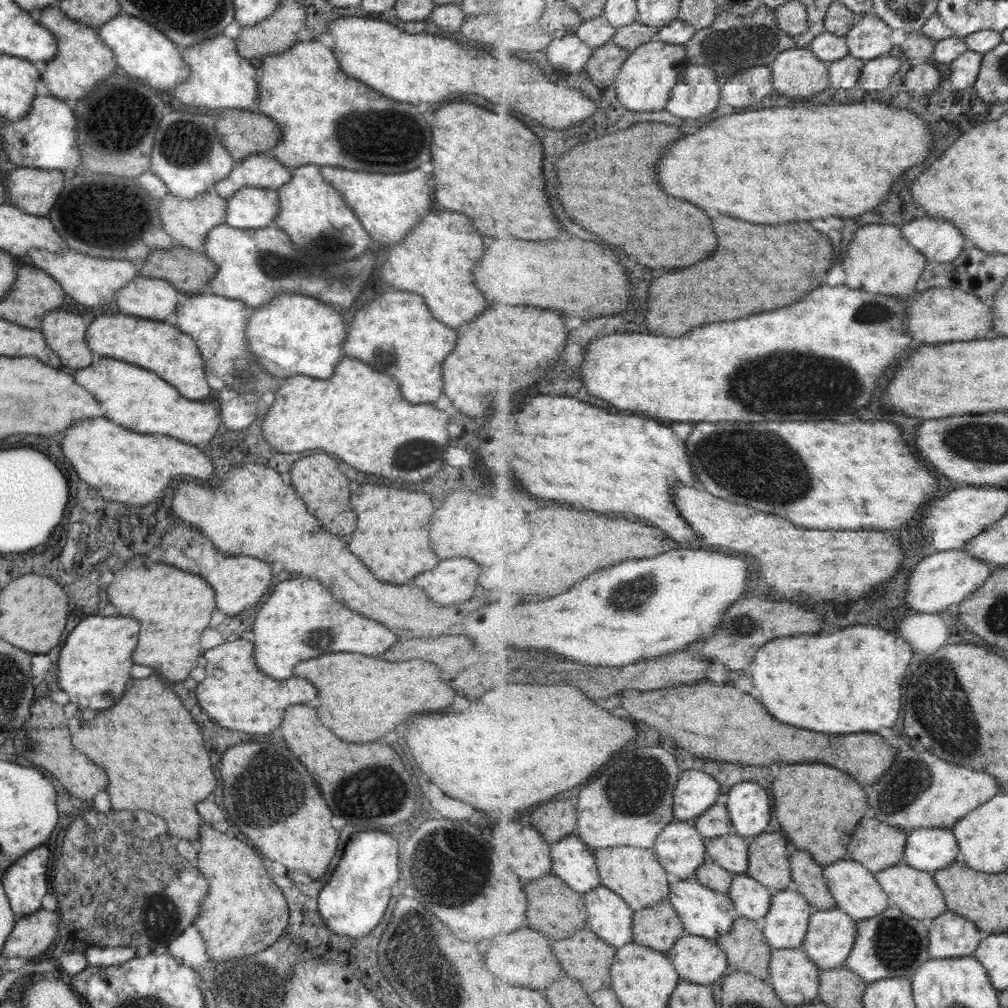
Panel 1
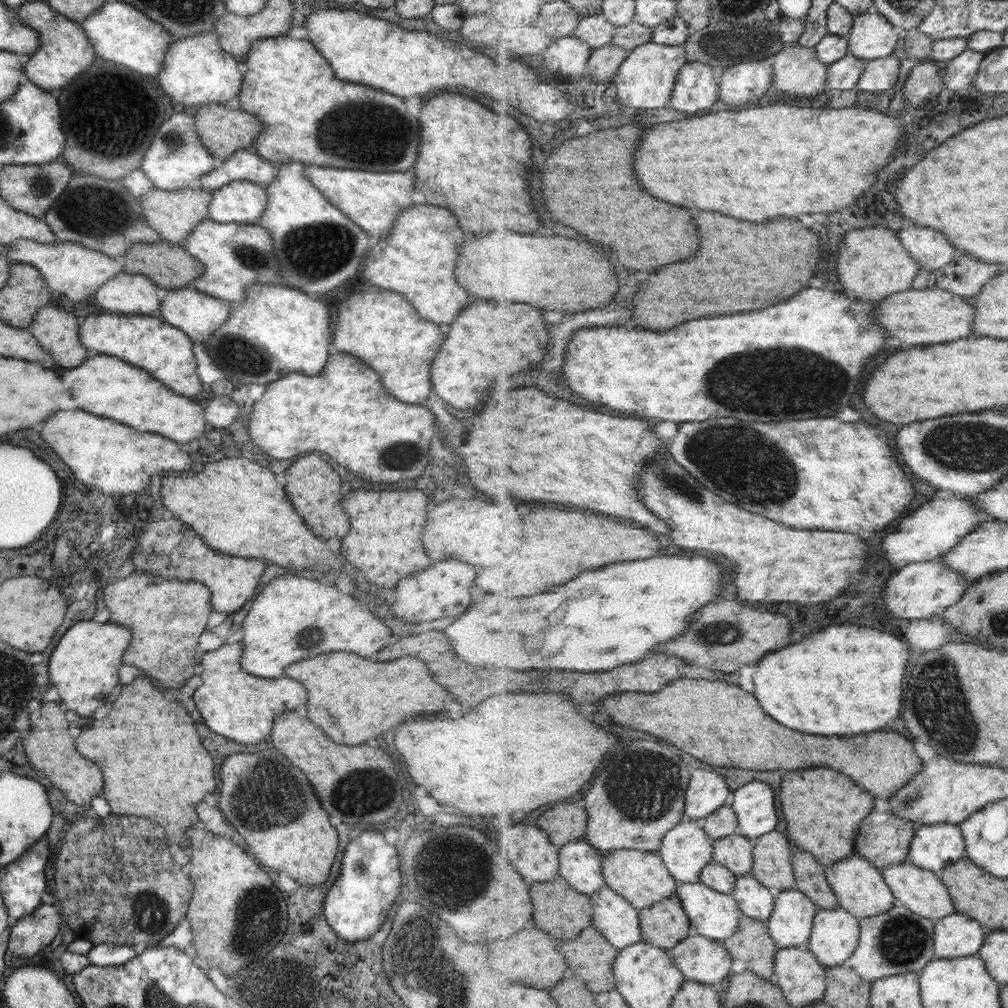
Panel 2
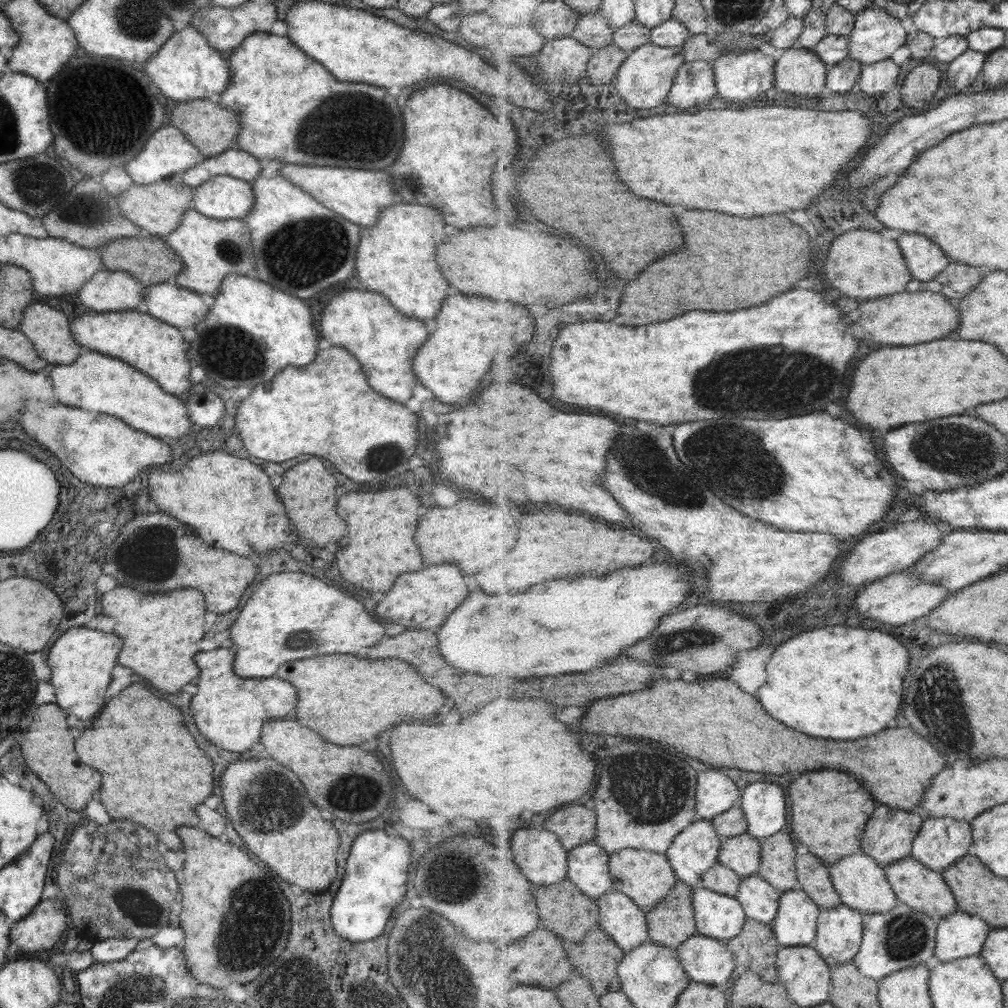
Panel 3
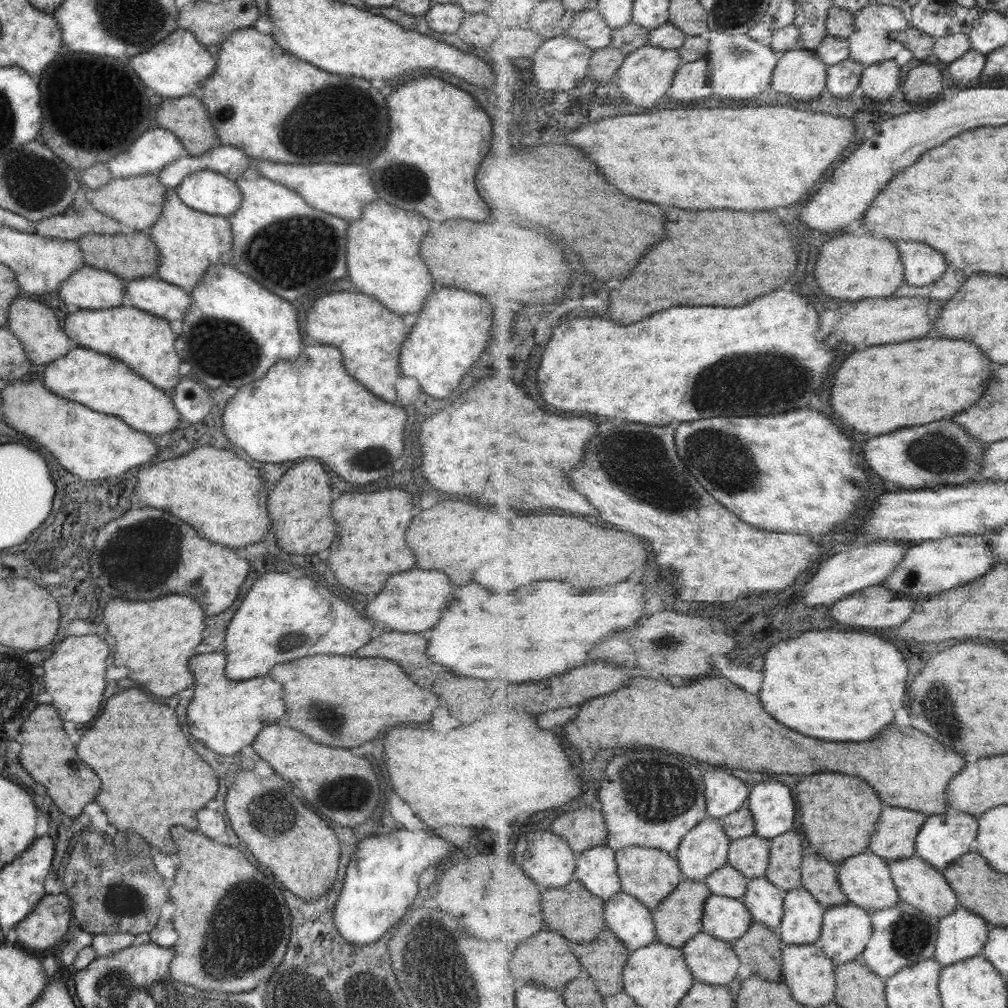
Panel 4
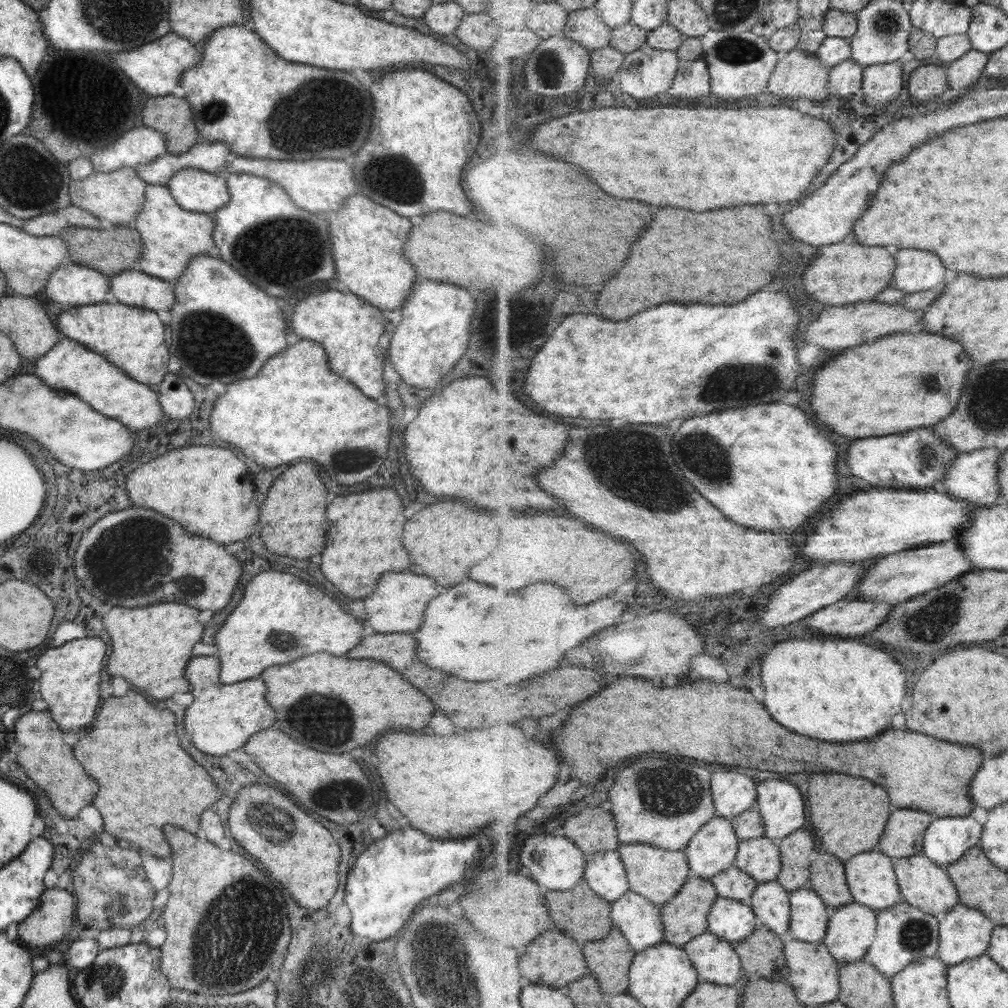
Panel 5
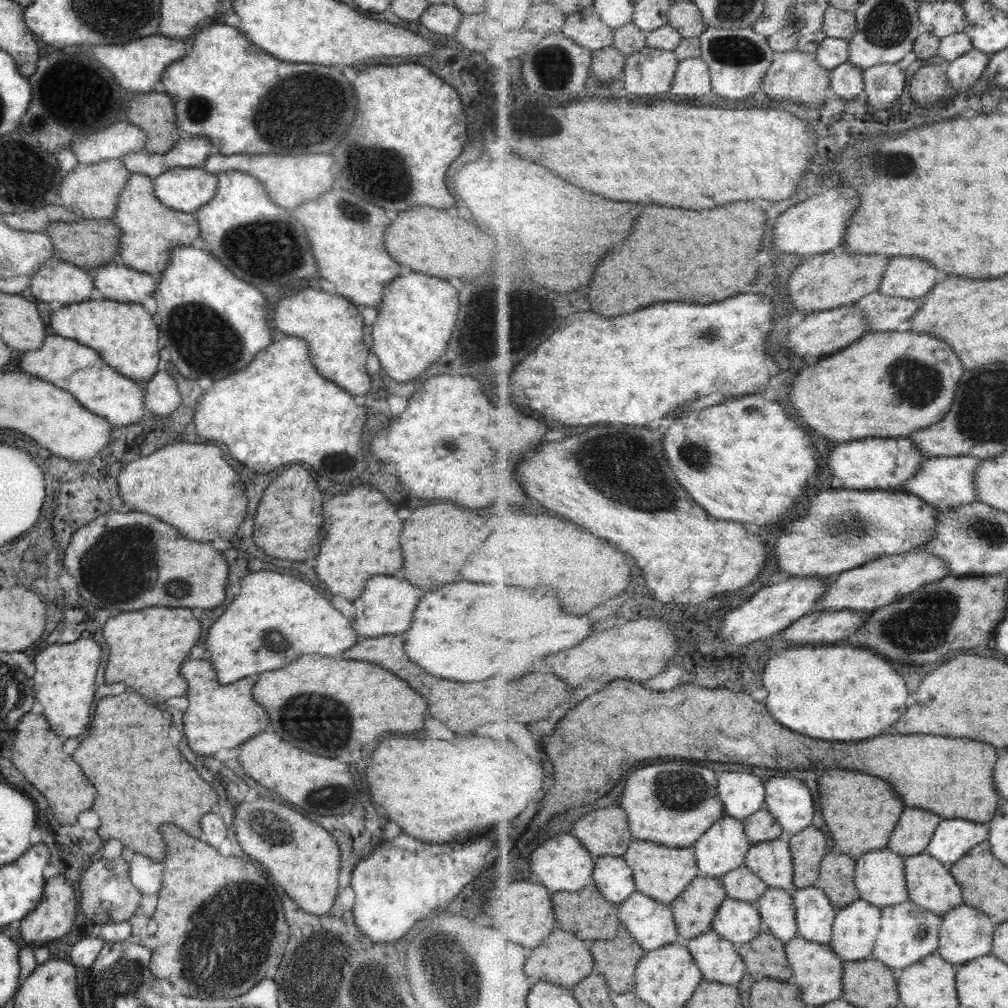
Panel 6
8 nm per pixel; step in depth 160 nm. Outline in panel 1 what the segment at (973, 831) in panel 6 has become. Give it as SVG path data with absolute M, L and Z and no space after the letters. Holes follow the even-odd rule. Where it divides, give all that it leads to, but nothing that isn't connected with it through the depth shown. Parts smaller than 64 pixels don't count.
M921 828L908 832L906 863L932 873L952 865L960 843L951 828Z

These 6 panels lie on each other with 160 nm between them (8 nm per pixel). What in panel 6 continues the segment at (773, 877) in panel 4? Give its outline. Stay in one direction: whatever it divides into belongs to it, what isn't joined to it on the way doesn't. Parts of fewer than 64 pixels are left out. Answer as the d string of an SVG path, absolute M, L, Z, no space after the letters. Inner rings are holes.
M811 825L788 839L795 862L794 886L797 889L815 887L820 877L824 856L833 850L831 838L825 828L820 830Z

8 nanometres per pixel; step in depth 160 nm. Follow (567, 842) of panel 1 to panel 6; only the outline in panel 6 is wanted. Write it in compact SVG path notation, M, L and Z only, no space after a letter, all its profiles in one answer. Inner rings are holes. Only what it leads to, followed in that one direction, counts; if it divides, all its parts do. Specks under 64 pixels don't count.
M603 855L596 858L593 871L593 884L604 894L606 899L620 904L637 892L636 879L632 866L624 857Z

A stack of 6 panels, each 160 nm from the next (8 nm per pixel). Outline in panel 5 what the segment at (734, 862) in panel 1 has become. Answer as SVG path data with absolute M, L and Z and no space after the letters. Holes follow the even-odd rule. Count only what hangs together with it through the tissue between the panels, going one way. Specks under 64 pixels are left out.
M767 835L741 841L734 866L752 875L759 882L777 881L783 869L779 841Z

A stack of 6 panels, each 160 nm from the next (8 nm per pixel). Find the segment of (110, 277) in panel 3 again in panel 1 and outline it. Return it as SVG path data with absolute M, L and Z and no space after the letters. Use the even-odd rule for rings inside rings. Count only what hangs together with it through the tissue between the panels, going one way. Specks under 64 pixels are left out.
M138 275L116 292L113 307L119 310L119 314L125 312L134 317L164 322L169 314L176 312L179 293L166 279Z

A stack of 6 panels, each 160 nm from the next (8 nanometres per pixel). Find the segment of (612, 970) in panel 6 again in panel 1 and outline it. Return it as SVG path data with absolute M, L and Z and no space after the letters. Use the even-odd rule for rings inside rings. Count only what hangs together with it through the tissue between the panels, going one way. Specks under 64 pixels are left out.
M577 931L569 940L555 942L553 950L566 974L578 978L585 990L598 991L612 986L611 964L619 948L607 944L595 932Z

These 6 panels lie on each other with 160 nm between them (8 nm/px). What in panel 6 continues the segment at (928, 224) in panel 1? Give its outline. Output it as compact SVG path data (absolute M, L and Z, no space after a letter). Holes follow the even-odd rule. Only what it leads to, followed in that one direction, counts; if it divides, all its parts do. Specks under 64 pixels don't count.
M897 256L889 260L880 290L883 294L901 298L923 298L937 282L937 268L921 258Z

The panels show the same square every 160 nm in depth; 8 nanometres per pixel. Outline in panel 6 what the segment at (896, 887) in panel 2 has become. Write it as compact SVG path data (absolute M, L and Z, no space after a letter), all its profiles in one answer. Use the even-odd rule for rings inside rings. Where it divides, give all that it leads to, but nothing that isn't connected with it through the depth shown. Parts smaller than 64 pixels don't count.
M925 852L906 856L905 859L905 874L911 901L942 916L964 904L963 890L949 869L950 865Z

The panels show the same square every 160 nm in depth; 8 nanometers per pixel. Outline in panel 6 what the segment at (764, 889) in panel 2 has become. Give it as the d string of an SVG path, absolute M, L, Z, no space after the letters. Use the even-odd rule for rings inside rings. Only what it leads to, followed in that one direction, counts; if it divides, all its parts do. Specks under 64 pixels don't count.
M769 887L757 901L758 910L764 918L767 931L788 944L798 936L796 902L789 890Z

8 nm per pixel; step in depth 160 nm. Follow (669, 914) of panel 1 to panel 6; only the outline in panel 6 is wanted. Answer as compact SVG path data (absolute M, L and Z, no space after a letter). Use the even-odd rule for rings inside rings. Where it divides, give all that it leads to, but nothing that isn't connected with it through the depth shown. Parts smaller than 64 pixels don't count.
M703 874L695 877L688 889L671 903L681 934L680 939L681 937L692 939L713 930L713 919L727 897L728 891L725 890L723 879Z

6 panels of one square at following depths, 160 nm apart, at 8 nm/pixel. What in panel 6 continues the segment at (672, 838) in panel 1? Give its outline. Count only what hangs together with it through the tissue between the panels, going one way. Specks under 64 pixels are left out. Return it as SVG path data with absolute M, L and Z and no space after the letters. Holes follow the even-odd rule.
M725 814L693 846L696 851L697 864L703 875L723 878L724 874L741 868L748 856L753 842L745 832L744 821Z

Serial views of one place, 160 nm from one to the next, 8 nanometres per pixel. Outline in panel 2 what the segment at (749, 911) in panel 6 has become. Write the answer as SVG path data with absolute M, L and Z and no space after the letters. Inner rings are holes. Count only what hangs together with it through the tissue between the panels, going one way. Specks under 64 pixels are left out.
M701 882L679 883L675 893L684 903L684 909L691 920L694 933L724 942L732 938L733 934L740 929L740 922L745 914L741 910L740 903L733 898L732 894L713 890L713 887Z

